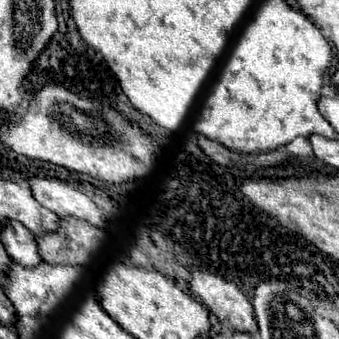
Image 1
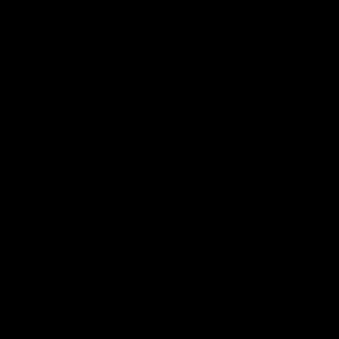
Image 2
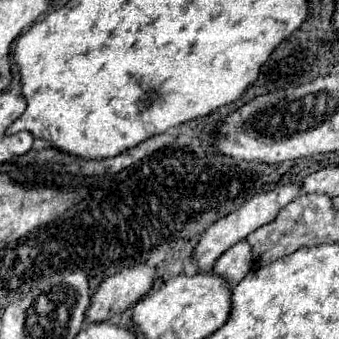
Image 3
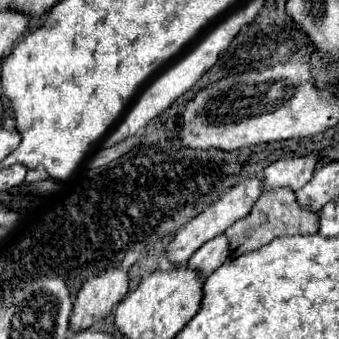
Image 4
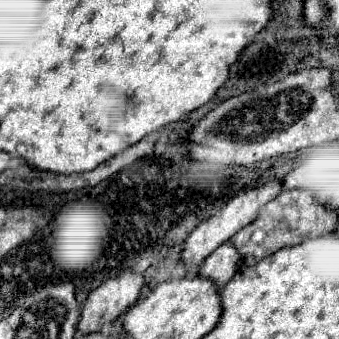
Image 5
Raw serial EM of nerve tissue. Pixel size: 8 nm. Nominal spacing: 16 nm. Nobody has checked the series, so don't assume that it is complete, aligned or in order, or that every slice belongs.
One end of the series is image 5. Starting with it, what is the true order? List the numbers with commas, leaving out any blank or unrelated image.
5, 3, 4, 1

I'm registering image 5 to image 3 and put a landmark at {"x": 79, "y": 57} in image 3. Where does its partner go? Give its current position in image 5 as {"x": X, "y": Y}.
{"x": 49, "y": 72}

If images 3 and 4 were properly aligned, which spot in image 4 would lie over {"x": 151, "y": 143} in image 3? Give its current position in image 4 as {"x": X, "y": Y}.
{"x": 125, "y": 145}

